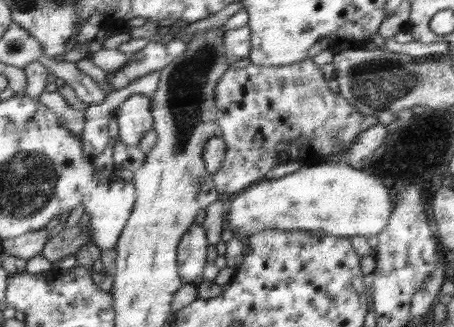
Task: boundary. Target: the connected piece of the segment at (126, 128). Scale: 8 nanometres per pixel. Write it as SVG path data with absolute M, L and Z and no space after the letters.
M132 94L115 110L118 137L125 145L136 146L144 133L152 129L151 99L145 94Z

